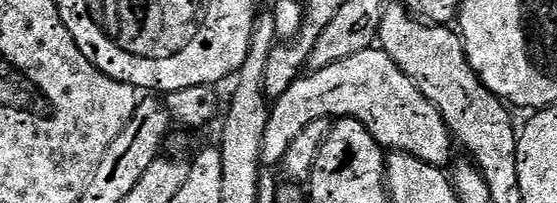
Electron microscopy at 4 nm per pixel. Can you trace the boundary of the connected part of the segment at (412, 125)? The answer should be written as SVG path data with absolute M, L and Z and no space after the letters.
M380 48L356 52L356 56L348 56L336 64L328 64L328 68L303 73L294 81L292 88L284 92L284 96L273 99L268 124L264 128L261 165L277 167L282 161L288 144L292 144L292 140L296 140L296 136L300 136L300 132L304 132L304 128L312 124L312 120L321 118L327 120L355 118L360 124L364 124L364 128L368 128L368 132L377 140L379 146L387 151L407 154L429 166L446 168L451 165L452 139L440 112L418 91L412 79Z

